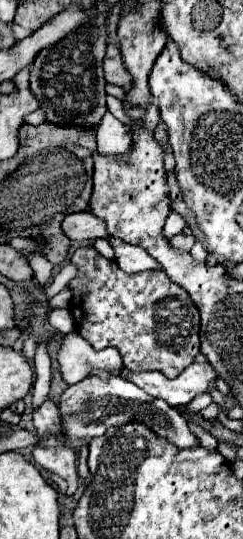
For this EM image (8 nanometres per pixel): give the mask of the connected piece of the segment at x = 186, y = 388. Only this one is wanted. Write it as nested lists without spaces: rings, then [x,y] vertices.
[[[192,363],[184,373],[176,379],[164,377],[160,371],[132,371],[128,381],[142,387],[148,395],[168,401],[168,405],[184,405],[190,403],[198,393],[208,391],[208,385],[214,385],[216,373],[210,363],[198,365]]]

